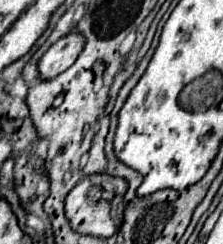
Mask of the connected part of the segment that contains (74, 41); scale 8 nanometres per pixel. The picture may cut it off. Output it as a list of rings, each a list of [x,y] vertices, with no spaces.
[[[68,33],[64,35],[62,39],[58,39],[46,53],[44,57],[40,59],[38,63],[38,69],[40,69],[40,75],[44,79],[50,79],[50,77],[56,77],[60,75],[62,71],[66,71],[80,55],[80,51],[84,49],[84,35],[82,33]]]

